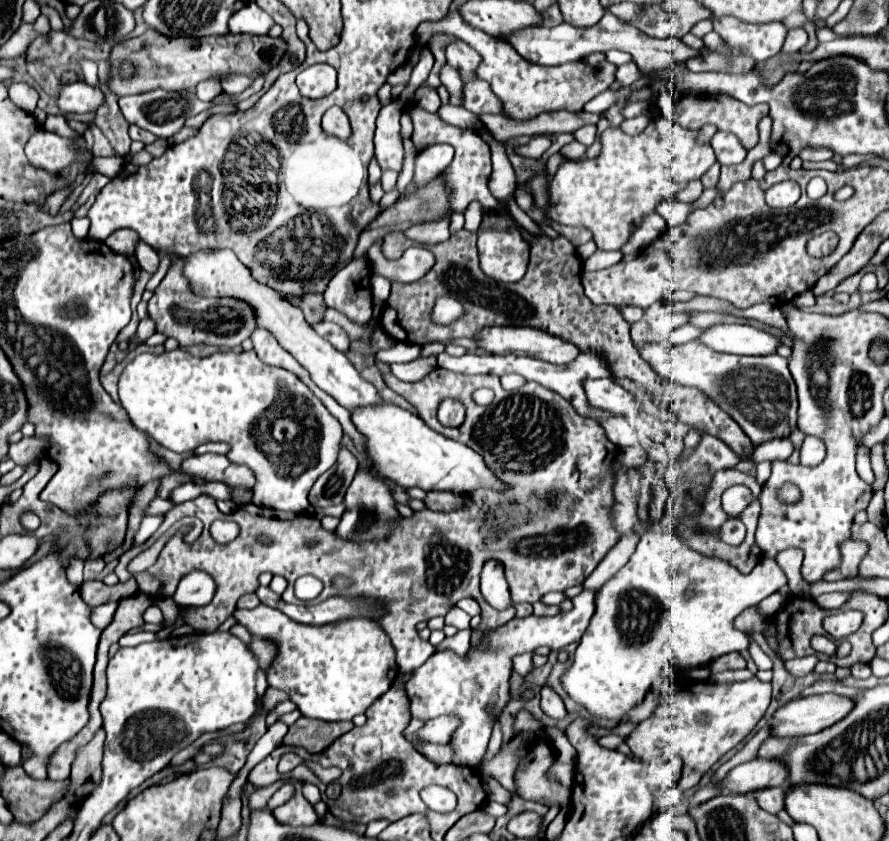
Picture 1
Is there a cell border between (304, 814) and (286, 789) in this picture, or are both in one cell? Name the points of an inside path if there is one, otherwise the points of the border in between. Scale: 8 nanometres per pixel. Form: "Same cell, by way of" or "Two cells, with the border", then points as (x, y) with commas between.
Two cells, with the border (273, 811), (293, 797), (295, 793), (294, 788)

